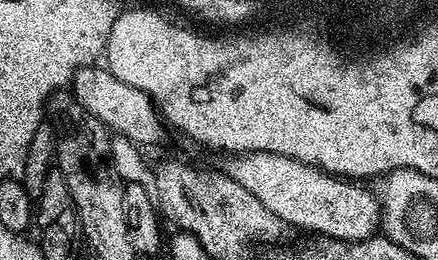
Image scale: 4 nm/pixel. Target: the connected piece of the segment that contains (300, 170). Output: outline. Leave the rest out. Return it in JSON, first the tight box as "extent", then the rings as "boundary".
{"extent":[227,152,381,240],"boundary":[[[247,152],[237,154],[227,166],[227,172],[239,182],[244,190],[249,190],[255,198],[263,202],[263,206],[277,215],[286,226],[293,224],[305,232],[313,232],[317,236],[330,236],[336,240],[367,240],[381,226],[381,204],[372,191],[360,188],[360,183],[322,172],[312,164],[303,164],[290,156],[279,156],[274,152]]]}

